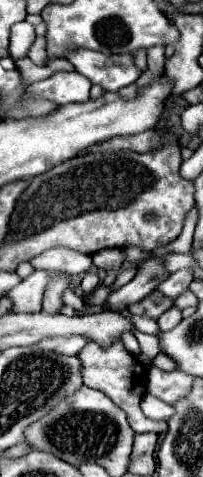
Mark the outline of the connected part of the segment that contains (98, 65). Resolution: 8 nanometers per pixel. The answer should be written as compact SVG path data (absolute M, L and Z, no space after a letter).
M77 48L67 54L67 60L75 64L77 72L87 76L93 84L99 84L103 90L119 90L141 76L133 54L99 54L95 50Z

